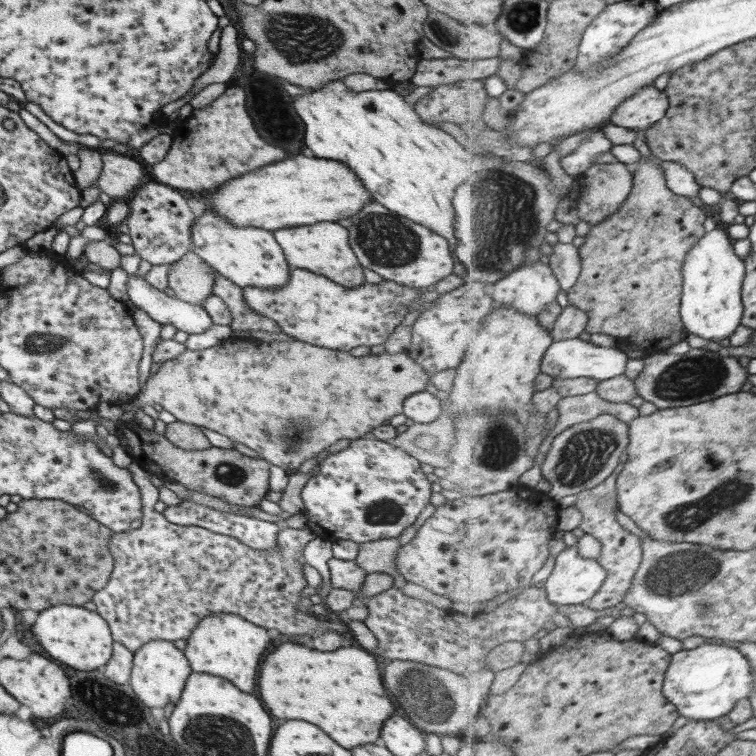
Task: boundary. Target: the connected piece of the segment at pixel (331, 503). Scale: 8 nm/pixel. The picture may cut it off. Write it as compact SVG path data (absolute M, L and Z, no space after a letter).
M371 438L353 439L342 450L328 454L300 488L303 512L306 520L323 530L321 538L330 543L336 540L351 540L363 543L380 538L398 538L401 532L415 522L426 504L437 499L432 479L419 468L419 461L404 450L391 446L388 441Z

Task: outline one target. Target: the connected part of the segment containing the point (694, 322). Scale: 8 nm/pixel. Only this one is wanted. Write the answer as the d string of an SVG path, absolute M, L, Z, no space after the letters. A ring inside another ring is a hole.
M715 229L697 241L684 262L684 292L680 313L687 332L705 340L725 344L744 316L743 283L746 262L736 253L728 232Z

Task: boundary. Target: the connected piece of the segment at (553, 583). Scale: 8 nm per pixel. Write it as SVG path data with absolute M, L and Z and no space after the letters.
M578 545L565 547L555 558L552 573L545 580L543 590L548 593L548 599L553 604L588 605L589 601L599 592L607 578L607 570L598 559L583 558Z

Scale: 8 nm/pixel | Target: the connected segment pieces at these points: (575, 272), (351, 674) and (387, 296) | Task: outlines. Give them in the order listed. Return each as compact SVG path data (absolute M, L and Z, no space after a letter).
M559 243L553 246L549 255L549 265L559 279L561 288L569 292L576 284L581 274L581 259L579 259L579 243Z
M285 642L261 660L257 692L271 716L281 720L307 720L347 750L379 743L381 722L395 711L381 688L375 660L367 651L353 646L319 652Z
M292 267L288 273L288 281L276 289L243 287L241 292L244 304L264 320L275 321L285 335L297 341L343 352L349 352L357 346L383 345L394 328L400 324L403 316L407 314L412 300L420 296L420 292L427 290L427 288L404 287L385 279L381 279L377 284L363 283L353 288L345 288L324 276L302 268Z

